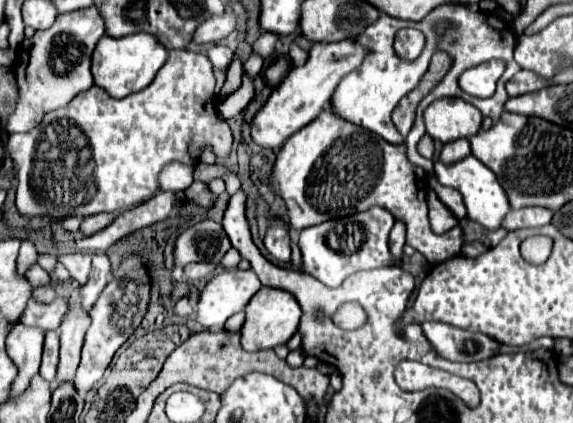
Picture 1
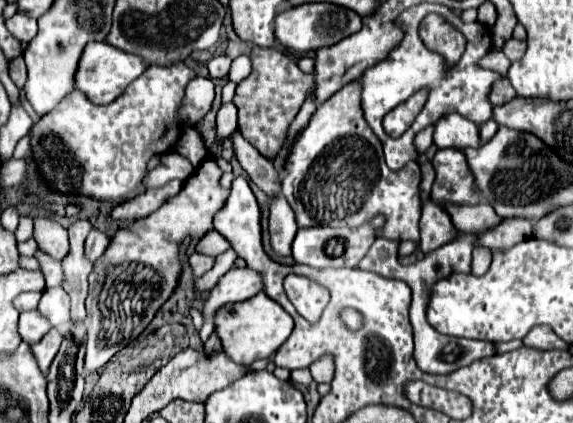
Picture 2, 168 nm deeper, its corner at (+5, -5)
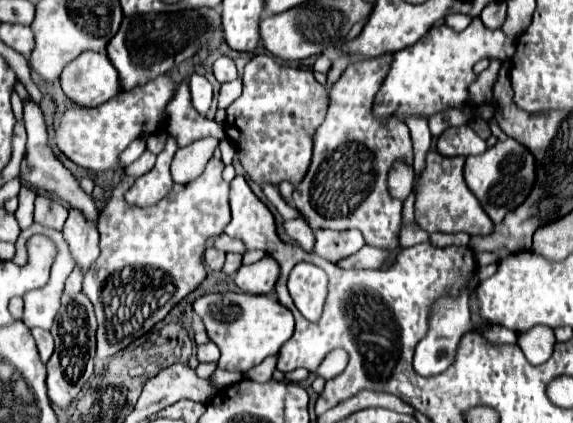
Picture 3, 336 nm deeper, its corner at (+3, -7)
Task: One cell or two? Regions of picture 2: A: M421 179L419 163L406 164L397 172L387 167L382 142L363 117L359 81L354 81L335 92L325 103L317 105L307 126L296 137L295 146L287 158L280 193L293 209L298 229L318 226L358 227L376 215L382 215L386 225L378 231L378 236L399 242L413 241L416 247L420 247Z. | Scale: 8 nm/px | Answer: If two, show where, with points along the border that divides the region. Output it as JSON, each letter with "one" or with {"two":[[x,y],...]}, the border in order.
{"A":"one"}

